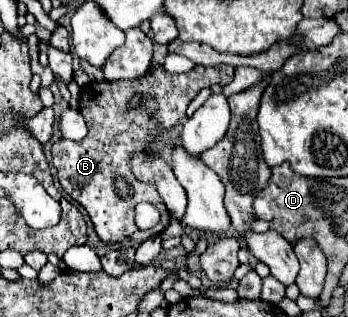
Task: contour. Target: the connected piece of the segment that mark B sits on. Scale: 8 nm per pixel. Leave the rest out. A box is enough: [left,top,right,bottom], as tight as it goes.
[51,66,235,246]

